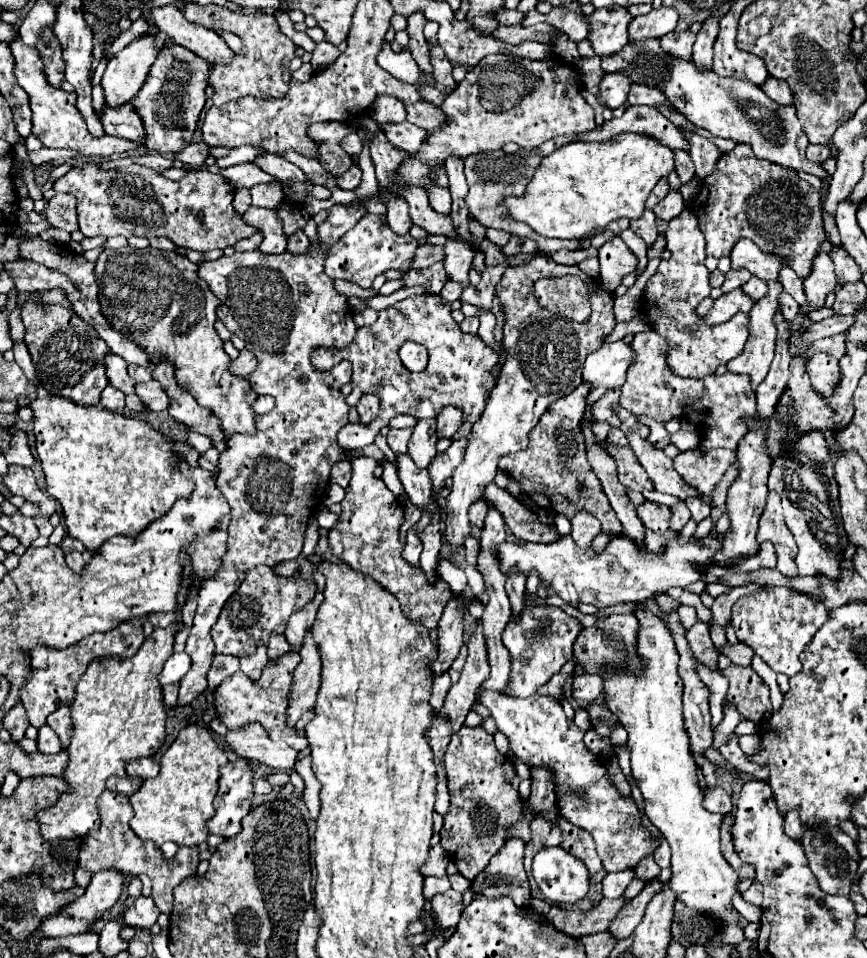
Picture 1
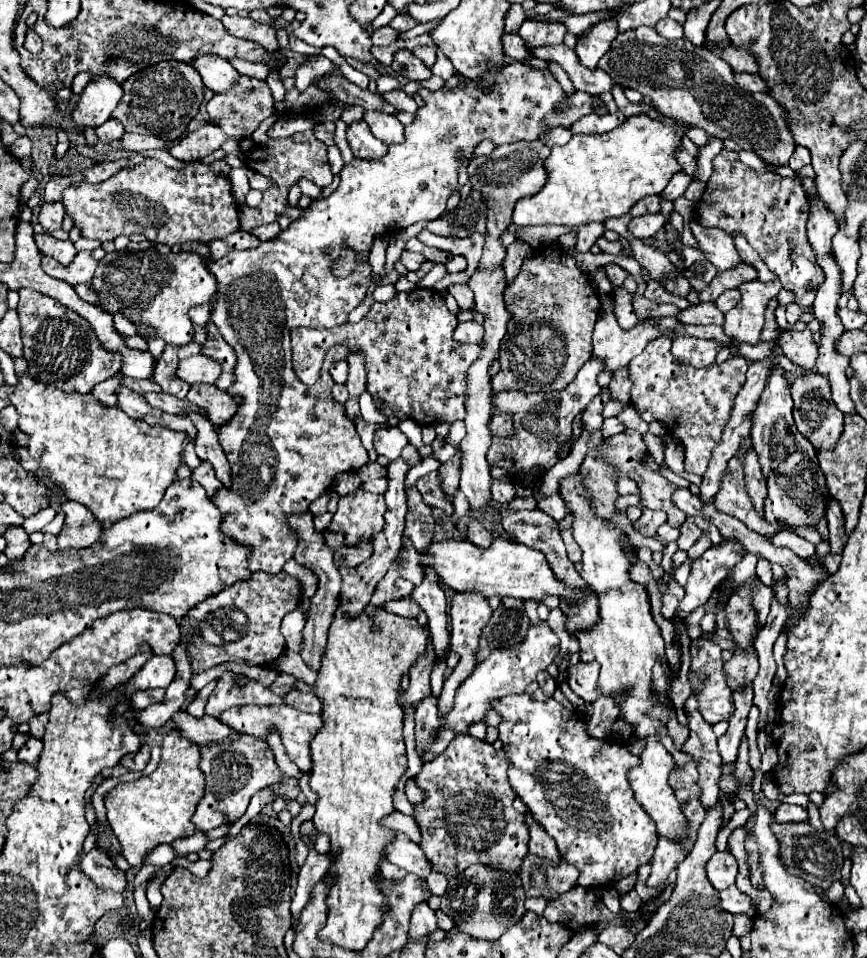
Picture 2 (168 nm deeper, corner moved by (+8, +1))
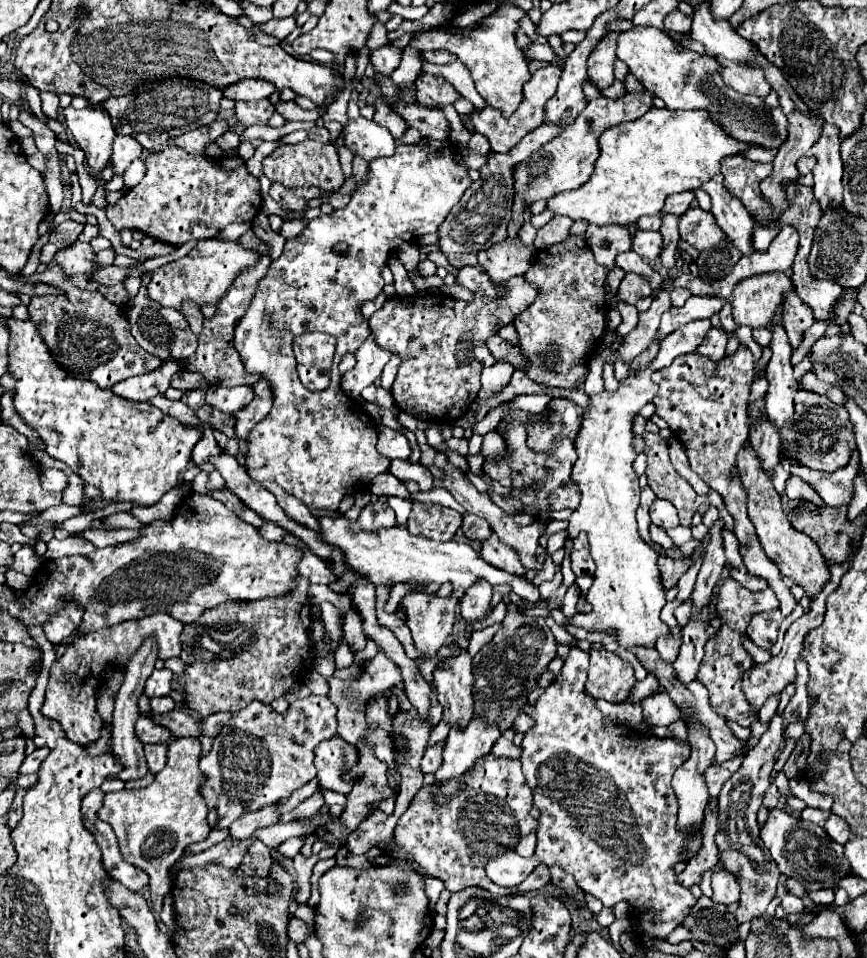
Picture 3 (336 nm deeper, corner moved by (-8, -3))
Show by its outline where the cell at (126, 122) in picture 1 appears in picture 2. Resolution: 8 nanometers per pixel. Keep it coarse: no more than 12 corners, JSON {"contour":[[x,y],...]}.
{"contour":[[108,119],[96,129],[100,141],[112,143],[124,135],[118,119]]}

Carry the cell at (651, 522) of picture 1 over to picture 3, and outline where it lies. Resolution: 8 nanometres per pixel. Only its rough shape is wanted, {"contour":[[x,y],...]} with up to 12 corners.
{"contour":[[664,499],[650,505],[652,523],[664,529],[680,525],[676,507]]}

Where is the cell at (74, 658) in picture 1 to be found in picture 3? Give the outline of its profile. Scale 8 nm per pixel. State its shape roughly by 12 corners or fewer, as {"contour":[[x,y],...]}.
{"contour":[[166,613],[78,637],[54,661],[42,715],[80,745],[100,737],[96,689],[148,635],[178,657]]}

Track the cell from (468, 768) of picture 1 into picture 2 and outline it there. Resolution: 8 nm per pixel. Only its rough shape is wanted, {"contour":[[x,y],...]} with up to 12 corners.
{"contour":[[468,733],[416,775],[434,871],[518,871],[508,759]]}

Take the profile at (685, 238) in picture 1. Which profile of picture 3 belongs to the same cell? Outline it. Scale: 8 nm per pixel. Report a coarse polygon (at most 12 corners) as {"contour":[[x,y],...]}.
{"contour":[[712,327],[698,347],[708,359],[726,355],[728,337],[720,327]]}

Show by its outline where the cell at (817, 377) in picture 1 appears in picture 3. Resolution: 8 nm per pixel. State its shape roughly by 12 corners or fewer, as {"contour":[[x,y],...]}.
{"contour":[[792,291],[782,299],[782,325],[790,345],[814,323],[812,309]]}

